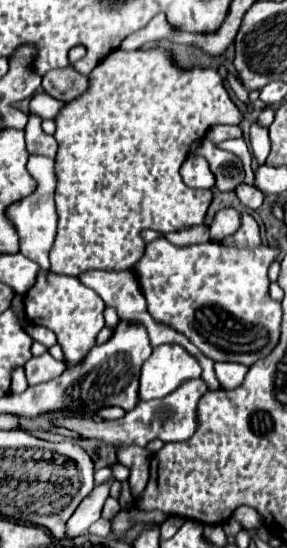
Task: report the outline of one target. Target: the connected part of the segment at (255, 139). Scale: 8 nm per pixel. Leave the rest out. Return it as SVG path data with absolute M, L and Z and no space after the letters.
M258 122L252 124L250 128L250 142L254 148L254 156L258 160L258 164L264 164L268 154L270 154L270 138L268 138L268 128L260 126Z

